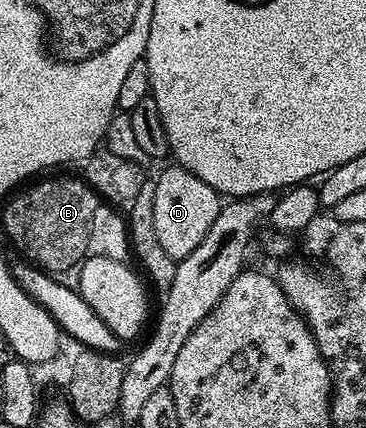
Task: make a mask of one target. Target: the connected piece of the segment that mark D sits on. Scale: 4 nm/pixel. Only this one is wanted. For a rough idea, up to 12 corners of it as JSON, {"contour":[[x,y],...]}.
{"contour":[[181,165],[154,181],[154,232],[190,255],[218,219],[221,194]]}

